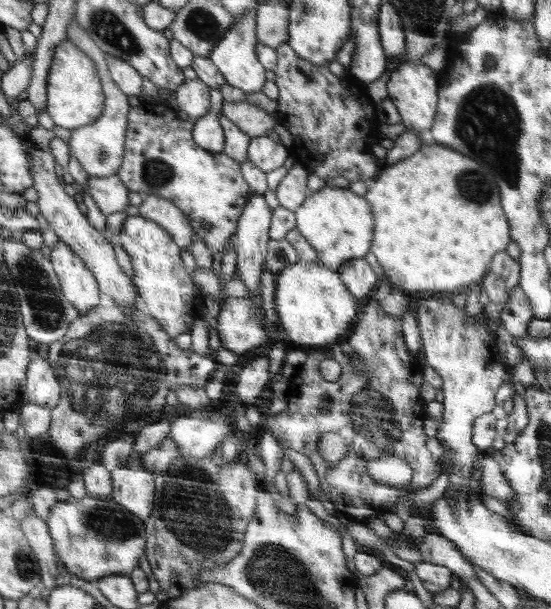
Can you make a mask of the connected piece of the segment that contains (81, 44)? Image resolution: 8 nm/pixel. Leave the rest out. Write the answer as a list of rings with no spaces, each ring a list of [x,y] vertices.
[[[73,16],[68,29],[66,29],[66,38],[68,42],[74,43],[89,57],[96,62],[97,71],[101,78],[103,93],[105,94],[104,110],[102,114],[92,124],[81,126],[71,130],[69,141],[69,150],[73,156],[82,165],[84,171],[90,177],[108,177],[116,175],[118,167],[121,165],[124,156],[125,134],[127,129],[127,116],[130,110],[130,101],[128,96],[124,94],[116,83],[112,80],[107,67],[107,62],[104,58],[104,51],[100,50],[94,41],[86,35],[86,31],[78,25],[76,17]]]

